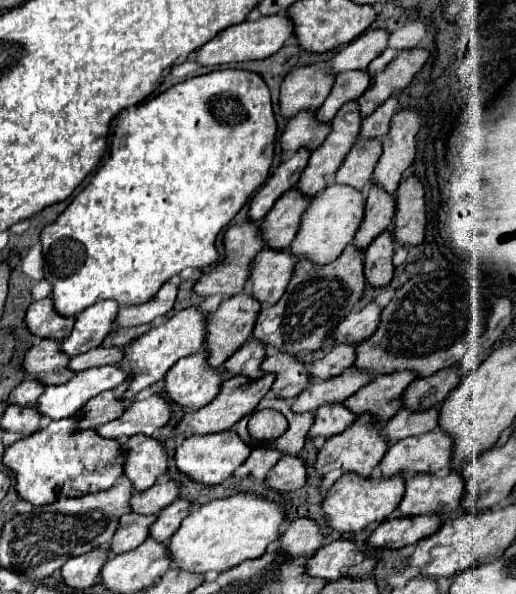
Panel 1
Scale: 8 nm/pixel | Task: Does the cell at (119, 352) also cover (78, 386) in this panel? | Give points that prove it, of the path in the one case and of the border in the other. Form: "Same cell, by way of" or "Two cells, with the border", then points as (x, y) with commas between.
Two cells, with the border (76, 372), (81, 372), (85, 369), (90, 369), (91, 367), (100, 367), (101, 365), (119, 365)

